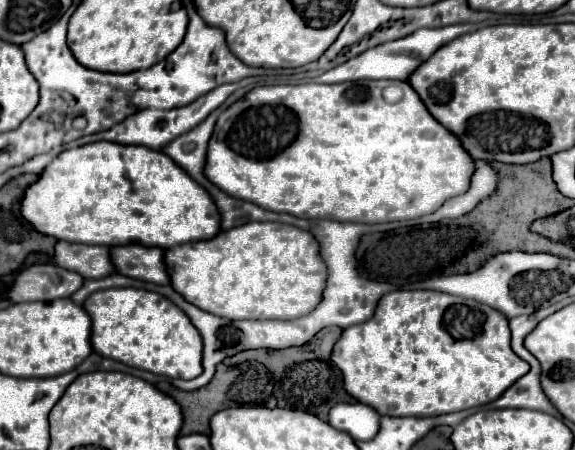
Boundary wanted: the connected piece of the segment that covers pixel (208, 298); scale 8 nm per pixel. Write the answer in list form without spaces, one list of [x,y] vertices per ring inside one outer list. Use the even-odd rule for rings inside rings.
[[[247,222],[239,228],[221,230],[207,242],[189,242],[165,250],[165,262],[169,264],[171,286],[187,302],[219,314],[227,320],[295,320],[309,314],[321,300],[327,268],[319,256],[319,244],[309,232],[275,222]]]

